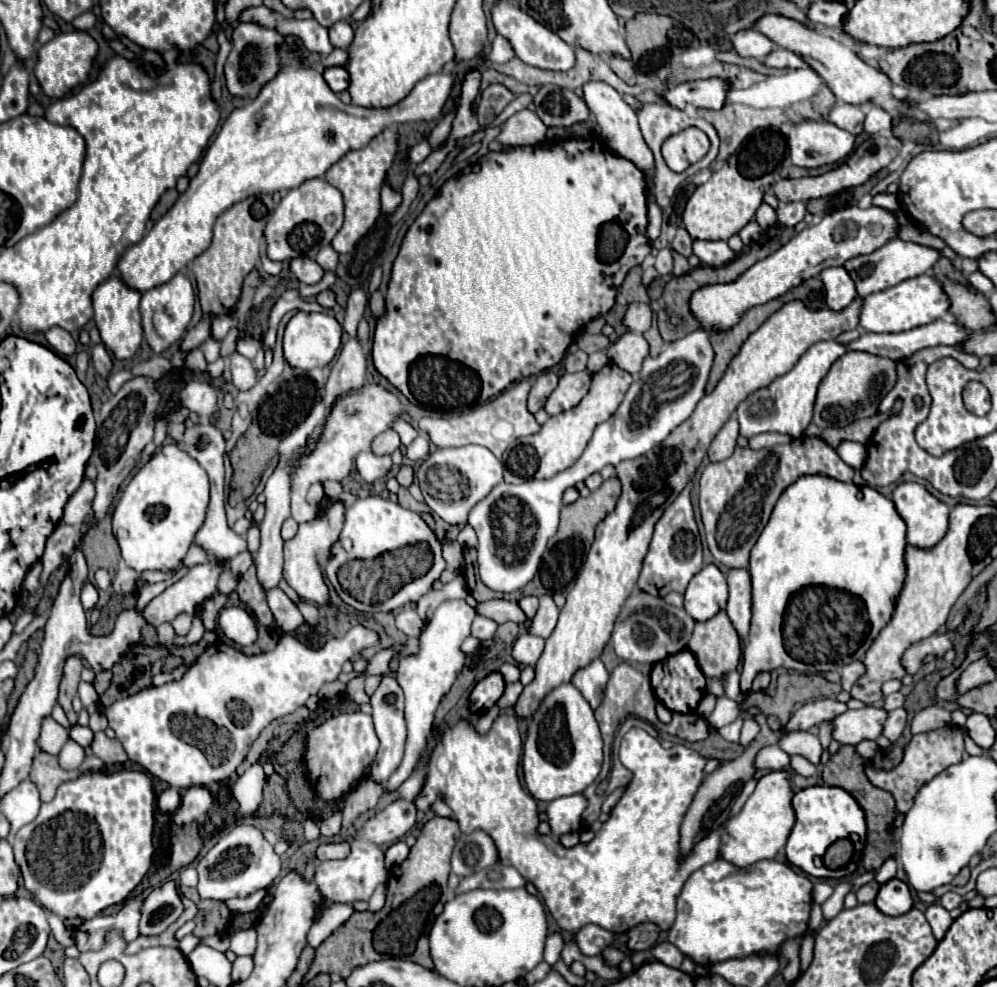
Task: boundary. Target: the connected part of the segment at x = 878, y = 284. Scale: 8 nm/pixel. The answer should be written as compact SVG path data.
M892 238L882 248L874 250L872 254L856 256L856 258L848 260L844 264L844 268L848 270L850 278L854 280L858 296L864 298L868 294L882 292L890 286L896 286L902 280L908 280L908 278L914 278L914 276L920 276L920 274L928 274L938 258L940 258L940 254L932 248L926 248L926 246L920 246L920 244L914 244L914 242L904 242L900 238Z

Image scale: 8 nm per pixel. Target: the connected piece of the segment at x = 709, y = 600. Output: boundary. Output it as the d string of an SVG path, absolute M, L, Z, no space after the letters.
M716 564L704 566L690 580L688 590L684 594L684 608L698 622L714 618L720 610L726 608L726 602L728 602L726 578Z

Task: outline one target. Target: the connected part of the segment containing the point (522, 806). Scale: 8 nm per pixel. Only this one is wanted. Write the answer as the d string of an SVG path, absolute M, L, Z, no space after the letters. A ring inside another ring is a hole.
M500 714L486 734L480 734L468 718L460 718L452 728L444 730L430 754L426 784L414 802L416 808L428 812L436 802L436 792L442 792L460 830L466 834L484 830L490 834L496 842L500 862L514 866L536 886L560 930L578 932L588 922L614 934L628 932L640 922L654 922L660 930L670 930L684 882L700 866L714 862L720 850L725 824L701 839L684 862L678 862L678 830L704 780L706 760L690 760L690 754L698 752L684 744L674 744L666 750L642 728L630 728L620 748L620 762L634 774L626 792L592 842L564 848L558 840L536 832L540 822L536 802L518 780L522 740L516 716L512 716ZM614 882L616 910L636 918L636 922L614 922Z

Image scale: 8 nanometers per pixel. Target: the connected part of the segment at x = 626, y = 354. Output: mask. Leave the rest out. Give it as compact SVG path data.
M626 332L624 336L618 338L616 344L612 344L606 350L606 354L618 368L622 368L634 376L640 372L642 360L648 356L648 342L642 334Z

